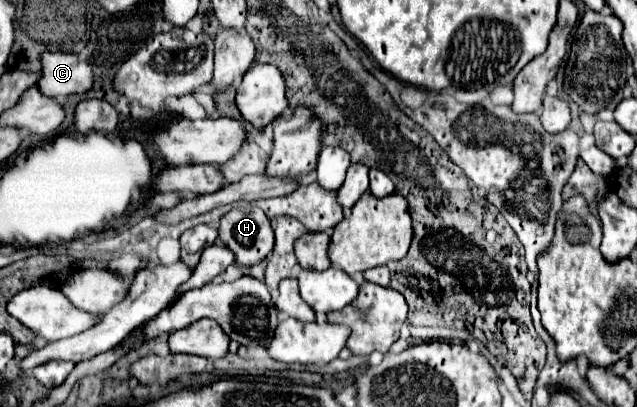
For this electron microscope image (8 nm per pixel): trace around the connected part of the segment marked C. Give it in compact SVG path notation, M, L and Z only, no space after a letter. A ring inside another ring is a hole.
M46 51L42 53L42 77L38 81L38 87L44 95L48 97L64 97L64 95L74 95L74 93L86 93L94 85L94 73L88 61L82 61L74 53L62 53L62 51Z

